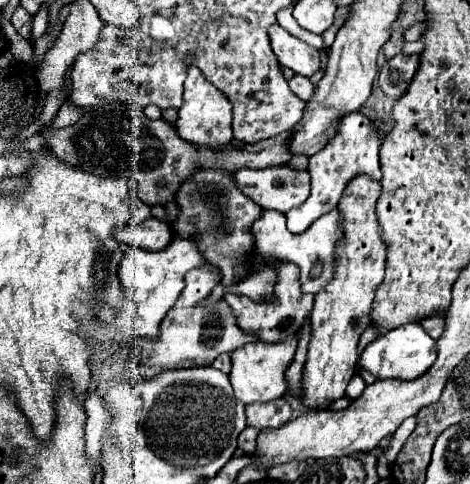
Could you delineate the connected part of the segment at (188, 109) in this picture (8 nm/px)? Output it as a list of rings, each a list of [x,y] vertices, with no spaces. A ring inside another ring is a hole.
[[[190,66],[188,76],[184,82],[184,104],[178,110],[176,120],[178,134],[194,144],[200,146],[226,146],[232,140],[232,102],[212,84],[206,80],[200,68]]]

